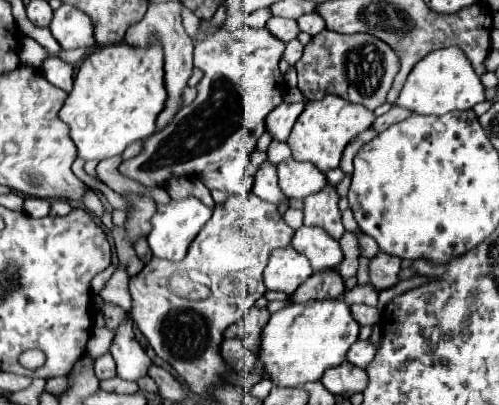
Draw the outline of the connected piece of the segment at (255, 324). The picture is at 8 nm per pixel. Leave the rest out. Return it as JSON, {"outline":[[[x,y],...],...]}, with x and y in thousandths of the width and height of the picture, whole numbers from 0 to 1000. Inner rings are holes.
{"outline":[[[503,756],[499,765],[495,765],[495,775],[491,775],[491,795],[499,795],[499,810],[495,810],[495,835],[487,840],[487,849],[491,849],[491,859],[495,864],[511,864],[515,854],[519,854],[519,825],[523,825],[523,815],[527,815],[527,805],[535,800],[535,785],[539,785],[543,775],[535,770],[535,760],[515,760],[515,756]]]}

